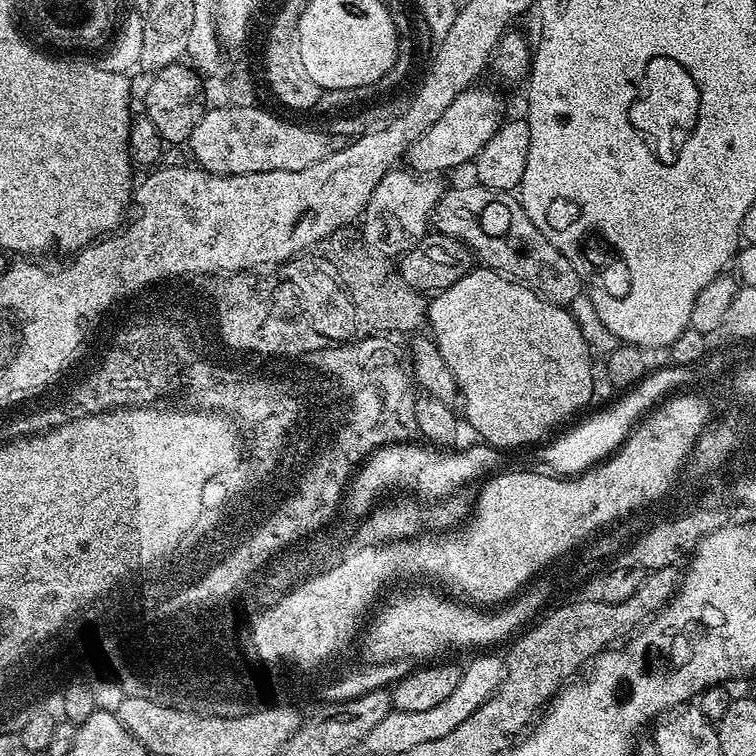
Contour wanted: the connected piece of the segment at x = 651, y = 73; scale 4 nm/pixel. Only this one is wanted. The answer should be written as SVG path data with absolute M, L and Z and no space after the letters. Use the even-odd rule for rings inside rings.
M656 56L642 70L642 91L632 102L632 109L628 111L628 116L632 119L632 126L645 138L650 138L655 151L665 154L672 148L672 135L684 124L684 112L691 113L700 107L700 97L698 96L698 86L694 78L683 68L673 56Z

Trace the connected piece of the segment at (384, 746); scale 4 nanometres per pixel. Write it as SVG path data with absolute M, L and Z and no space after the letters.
M480 656L466 664L458 687L454 694L446 698L446 702L440 702L438 706L430 710L418 710L417 712L397 712L393 710L370 730L370 734L362 742L362 748L368 752L388 752L394 754L398 750L410 750L410 746L422 746L422 742L434 742L434 738L442 738L442 734L450 734L470 714L482 707L493 696L506 677L506 664L503 659L496 656Z

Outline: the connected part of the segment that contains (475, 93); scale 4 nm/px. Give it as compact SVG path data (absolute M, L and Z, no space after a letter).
M473 86L458 94L450 106L434 126L422 138L418 138L408 149L406 160L411 167L420 174L445 174L450 168L456 168L459 164L475 161L476 156L490 142L490 138L497 132L502 123L500 116L500 100L492 92L487 92L481 86Z

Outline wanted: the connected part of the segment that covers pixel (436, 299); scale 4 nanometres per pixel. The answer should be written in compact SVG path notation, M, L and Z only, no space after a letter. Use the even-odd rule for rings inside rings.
M487 266L477 267L431 297L426 320L430 328L432 324L431 335L456 380L462 404L464 400L463 419L483 443L501 450L532 444L563 420L570 419L579 408L593 403L590 378L593 353L586 338L582 338L582 330L578 330L578 322L574 322L567 307L542 299L519 280Z

